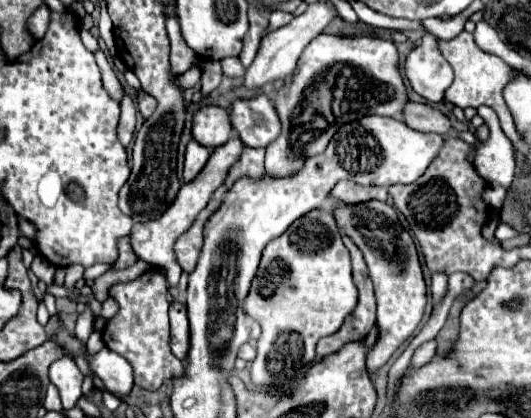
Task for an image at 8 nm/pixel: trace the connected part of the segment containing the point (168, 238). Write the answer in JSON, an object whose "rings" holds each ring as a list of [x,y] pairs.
{"rings":[[[233,135],[227,143],[223,143],[217,149],[213,149],[213,153],[209,157],[209,163],[203,167],[201,175],[197,175],[197,179],[193,179],[191,183],[187,183],[187,185],[181,187],[177,199],[165,211],[165,215],[161,215],[155,221],[149,221],[149,223],[135,223],[133,225],[133,229],[131,229],[131,245],[133,245],[133,251],[137,253],[139,259],[147,261],[149,265],[161,265],[161,267],[165,267],[167,275],[181,275],[181,267],[177,263],[177,257],[175,257],[175,251],[173,251],[173,243],[185,231],[189,231],[189,227],[197,219],[199,211],[205,209],[205,205],[209,203],[209,199],[215,193],[215,189],[221,187],[221,183],[225,183],[231,165],[237,161],[237,157],[241,157],[243,149],[245,149],[245,145],[241,143],[241,139],[237,135]]]}

